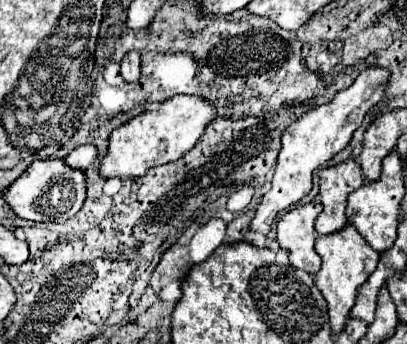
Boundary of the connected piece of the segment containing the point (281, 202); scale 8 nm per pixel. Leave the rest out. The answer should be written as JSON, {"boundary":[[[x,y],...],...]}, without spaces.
{"boundary":[[[366,68],[366,70],[354,80],[354,84],[352,84],[350,88],[338,92],[332,102],[322,104],[322,106],[318,106],[318,108],[312,108],[312,110],[304,112],[296,122],[292,122],[292,124],[284,130],[284,134],[282,134],[282,148],[280,148],[280,154],[278,154],[276,172],[274,172],[274,178],[272,178],[272,182],[270,182],[270,190],[262,196],[262,202],[260,202],[260,206],[258,206],[258,210],[256,210],[256,216],[254,216],[254,220],[252,220],[252,228],[254,228],[256,232],[268,234],[268,232],[270,232],[270,226],[272,226],[272,222],[274,222],[274,218],[276,218],[276,214],[282,212],[282,210],[288,210],[292,204],[300,202],[300,200],[310,192],[310,188],[312,188],[312,172],[314,172],[320,164],[326,164],[326,162],[328,162],[334,154],[338,154],[342,148],[346,148],[346,144],[350,142],[352,134],[354,134],[356,128],[362,124],[366,112],[368,112],[374,104],[378,104],[378,102],[384,98],[384,88],[386,88],[388,80],[390,80],[388,70],[384,70],[384,68]]]}

